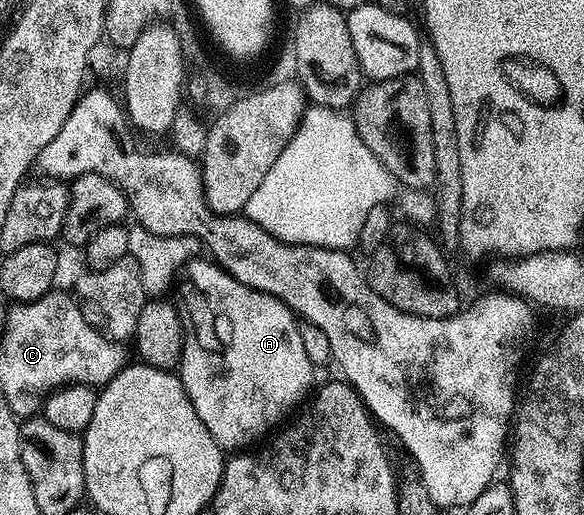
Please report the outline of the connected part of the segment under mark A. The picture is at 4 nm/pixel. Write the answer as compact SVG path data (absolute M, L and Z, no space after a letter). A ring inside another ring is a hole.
M190 258L177 275L177 287L179 285L177 306L179 309L179 318L183 321L184 333L183 352L179 357L177 374L179 380L183 383L185 393L193 401L193 409L197 409L197 417L201 417L205 429L209 429L209 433L216 439L220 447L224 449L230 449L230 447L235 447L231 449L247 449L252 446L250 443L254 439L261 438L286 413L287 407L295 407L303 398L303 402L308 398L309 392L312 390L311 382L314 381L317 371L316 368L311 366L309 357L305 354L305 349L301 342L301 333L299 332L300 320L294 311L289 310L277 297L273 297L264 291L253 289L241 281L237 281L229 272L224 271L218 263L212 261L210 258L199 258Z

